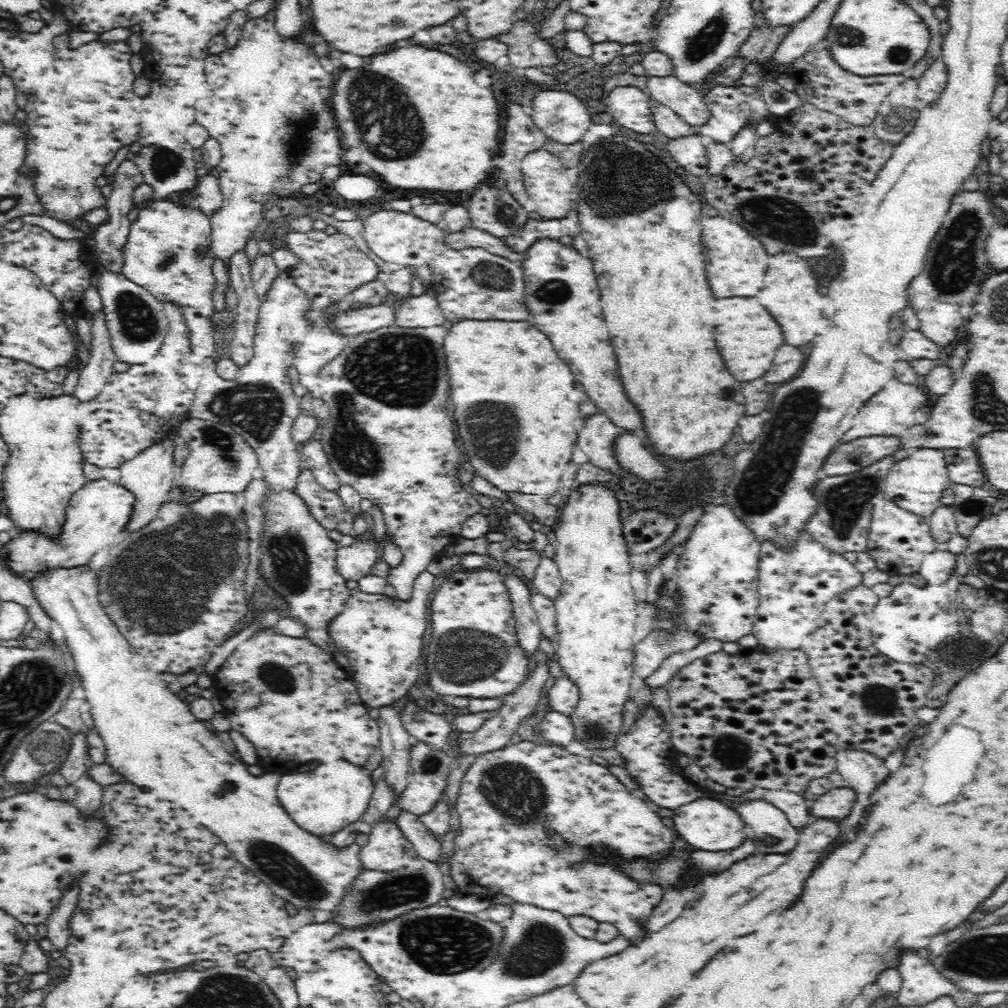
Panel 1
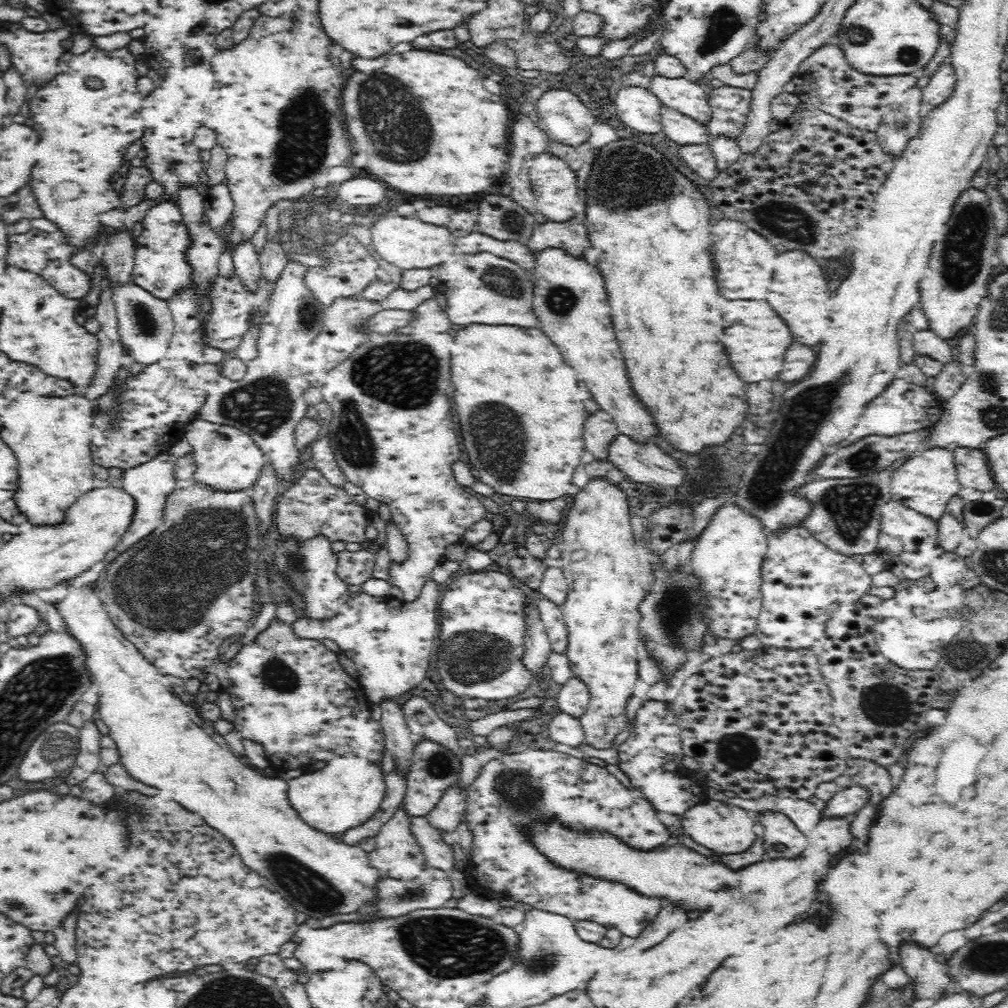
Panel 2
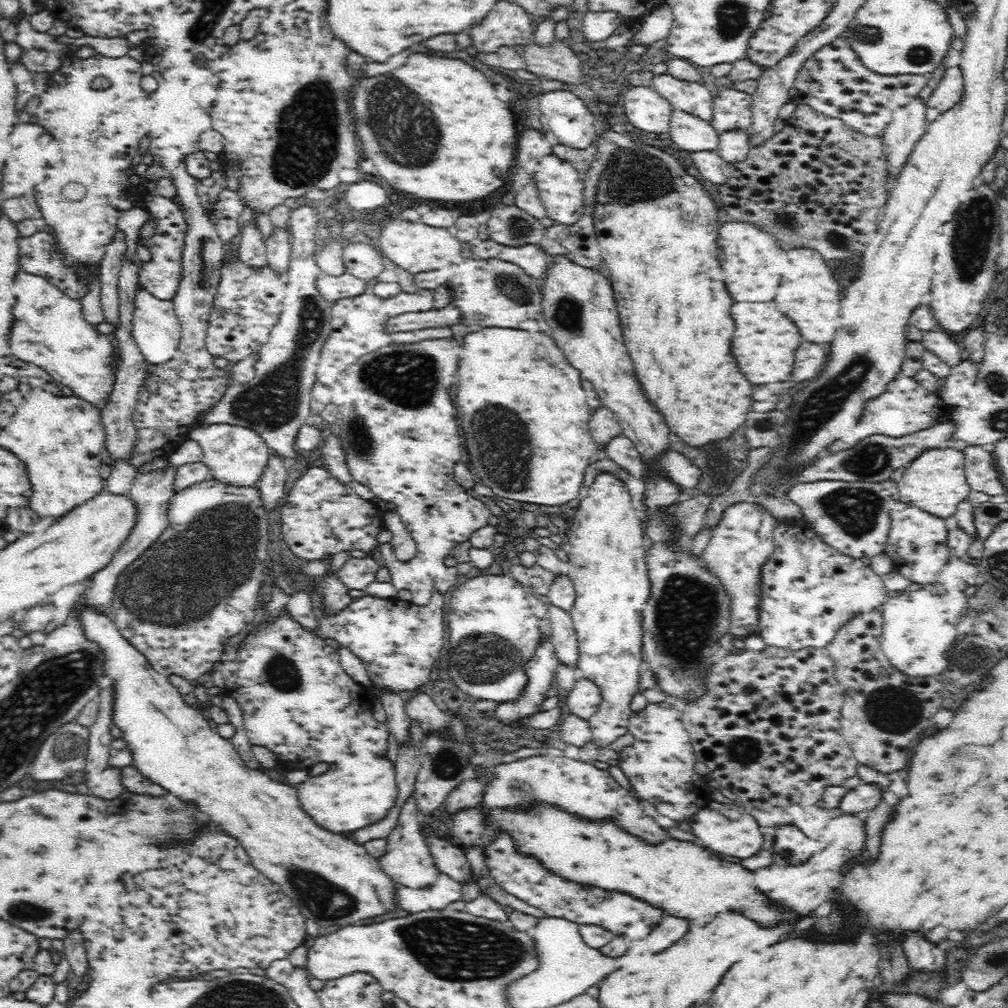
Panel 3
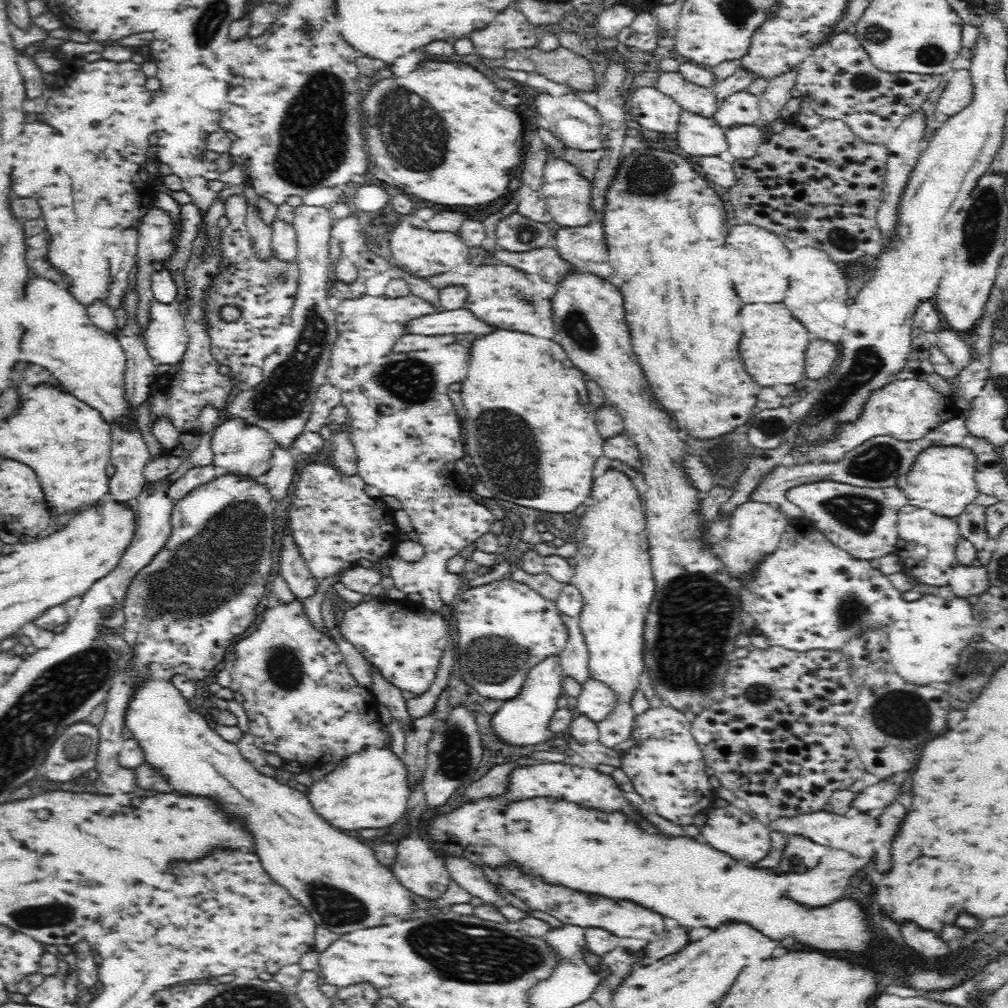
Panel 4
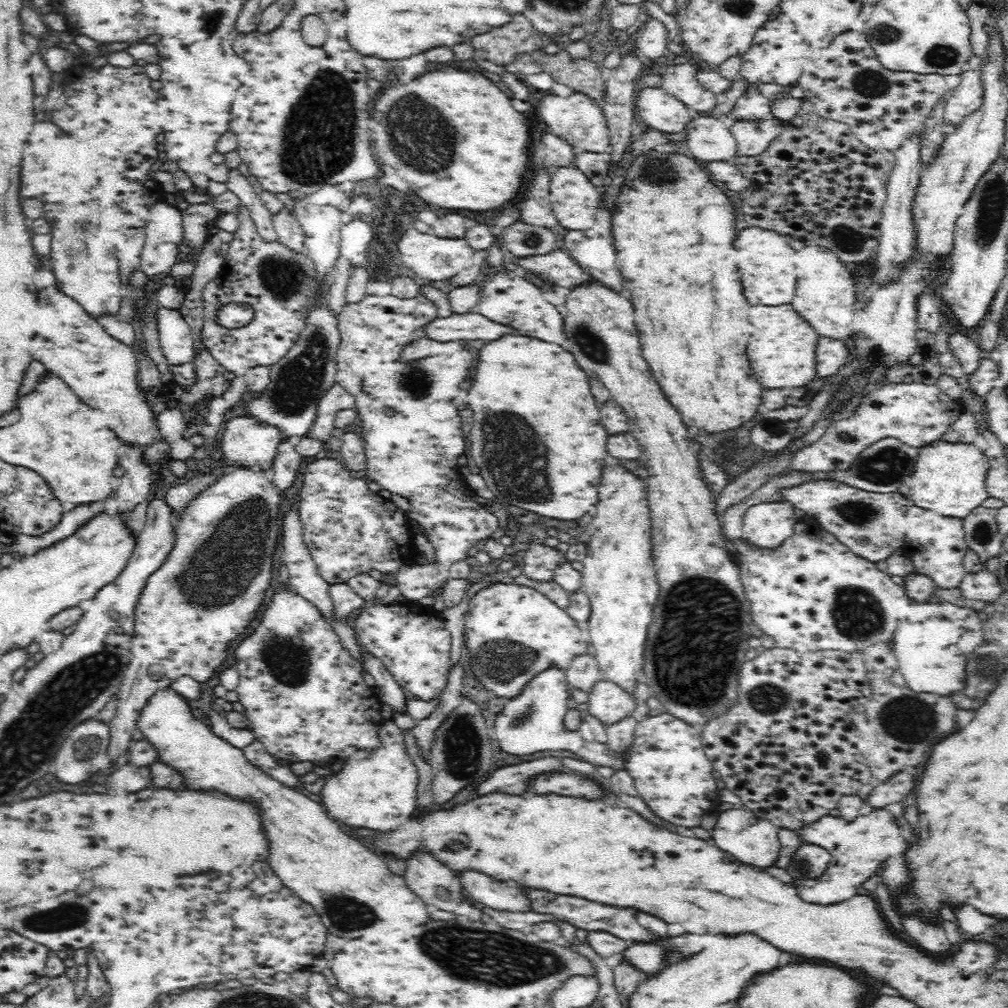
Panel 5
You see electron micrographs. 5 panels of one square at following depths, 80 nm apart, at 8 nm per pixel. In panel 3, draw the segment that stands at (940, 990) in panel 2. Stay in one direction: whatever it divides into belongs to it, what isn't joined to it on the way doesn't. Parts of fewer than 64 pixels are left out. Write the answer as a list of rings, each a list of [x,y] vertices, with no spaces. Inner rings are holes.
[[[910,934],[910,938],[902,940],[902,950],[910,970],[940,974],[940,978],[946,966],[945,947],[946,945],[935,945],[920,938],[920,934]]]

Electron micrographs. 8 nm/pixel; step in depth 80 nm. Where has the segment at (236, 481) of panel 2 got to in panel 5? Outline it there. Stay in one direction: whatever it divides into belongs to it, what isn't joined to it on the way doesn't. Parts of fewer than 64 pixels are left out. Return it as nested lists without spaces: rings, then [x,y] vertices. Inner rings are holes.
[[[244,415],[233,418],[233,420],[227,422],[227,430],[224,430],[222,436],[220,436],[222,462],[228,464],[230,470],[235,468],[235,464],[237,464],[240,468],[252,472],[267,472],[270,470],[272,461],[274,461],[274,456],[276,456],[276,448],[281,442],[282,437],[274,427],[244,417]]]

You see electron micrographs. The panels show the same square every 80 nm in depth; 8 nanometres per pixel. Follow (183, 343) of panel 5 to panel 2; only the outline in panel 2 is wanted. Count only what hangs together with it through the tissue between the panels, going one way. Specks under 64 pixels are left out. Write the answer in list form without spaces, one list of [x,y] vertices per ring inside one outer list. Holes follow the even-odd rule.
[[[109,280],[109,300],[113,302],[115,322],[119,334],[119,344],[126,357],[130,357],[138,364],[152,364],[156,362],[166,346],[170,343],[173,333],[173,318],[171,317],[167,301],[156,298],[151,292],[130,281],[119,283]]]

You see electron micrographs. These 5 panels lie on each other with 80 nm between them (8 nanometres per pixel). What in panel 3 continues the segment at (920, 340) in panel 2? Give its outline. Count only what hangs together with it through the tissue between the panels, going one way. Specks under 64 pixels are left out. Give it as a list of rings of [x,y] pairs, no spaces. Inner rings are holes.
[[[940,330],[925,331],[921,334],[921,343],[926,351],[931,352],[950,367],[966,357],[964,347],[956,343],[950,334]]]

